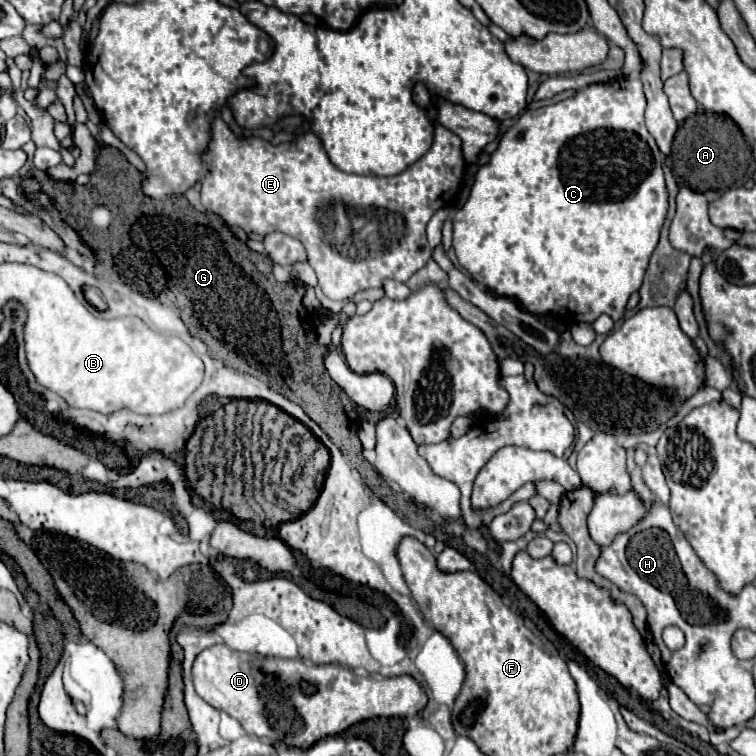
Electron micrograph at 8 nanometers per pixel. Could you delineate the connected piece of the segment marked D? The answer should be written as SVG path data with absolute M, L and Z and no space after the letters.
M214 645L204 649L194 661L194 687L196 693L208 701L212 707L226 711L236 717L248 735L272 737L274 741L284 741L290 747L308 749L322 737L338 735L352 727L354 723L372 719L372 717L412 717L422 711L428 703L428 697L420 683L412 675L398 677L360 677L352 669L346 669L338 663L312 665L300 659L274 659L262 655L250 655L230 649L228 645Z

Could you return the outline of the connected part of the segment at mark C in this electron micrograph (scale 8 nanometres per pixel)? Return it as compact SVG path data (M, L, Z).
M628 76L624 79L616 79L612 83L598 83L582 89L578 95L548 105L540 109L528 109L524 111L516 125L504 133L500 139L498 149L492 153L490 163L480 167L476 173L476 181L472 185L470 197L464 203L464 207L452 217L452 231L454 239L452 245L456 249L456 257L460 265L486 289L500 297L512 297L516 299L528 313L542 315L542 313L556 313L570 323L584 321L592 323L600 313L610 315L614 321L618 321L624 315L624 307L628 297L640 289L644 271L648 267L648 259L652 255L652 249L656 247L656 241L660 237L660 227L666 219L668 211L668 193L664 185L664 173L662 173L662 161L664 155L658 151L652 135L648 133L644 123L644 111L647 100L643 93L643 85L640 78Z

